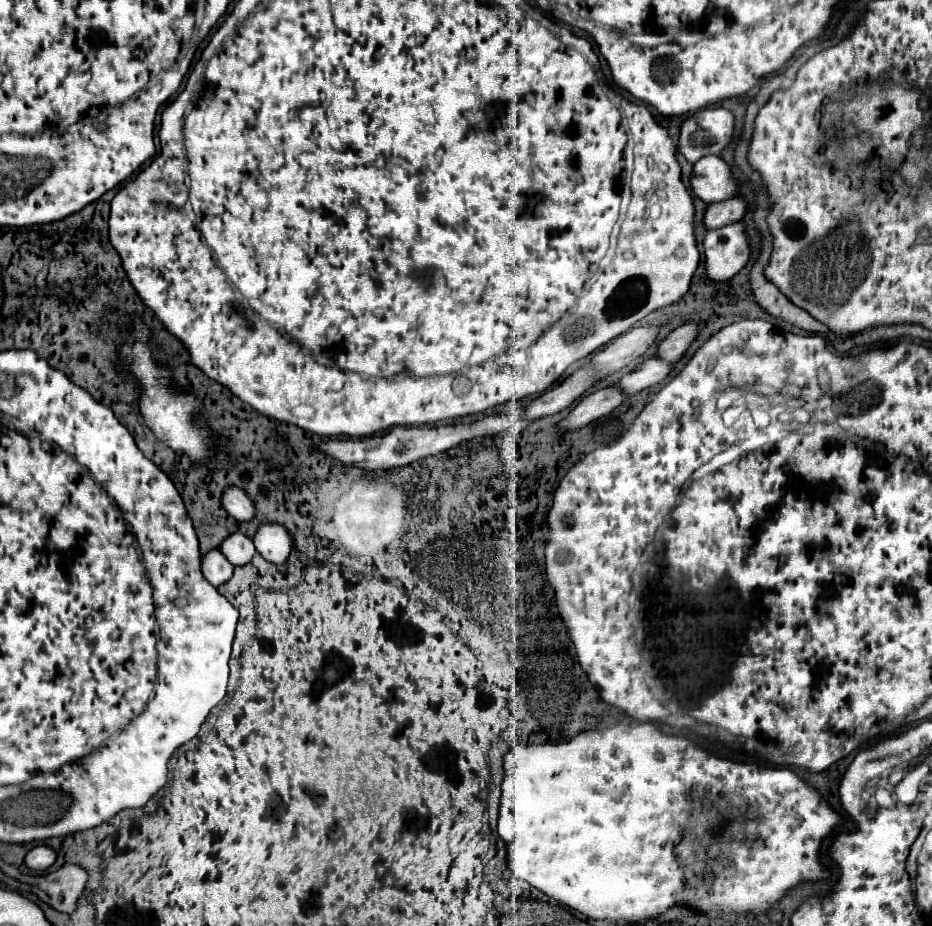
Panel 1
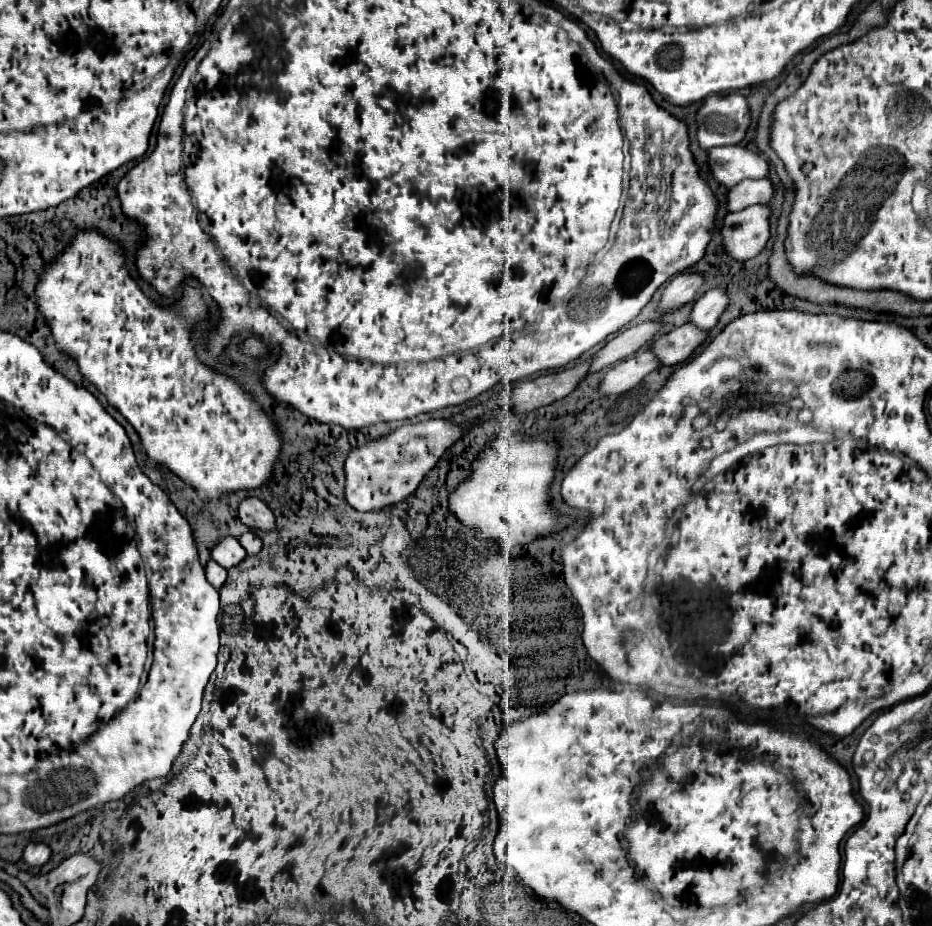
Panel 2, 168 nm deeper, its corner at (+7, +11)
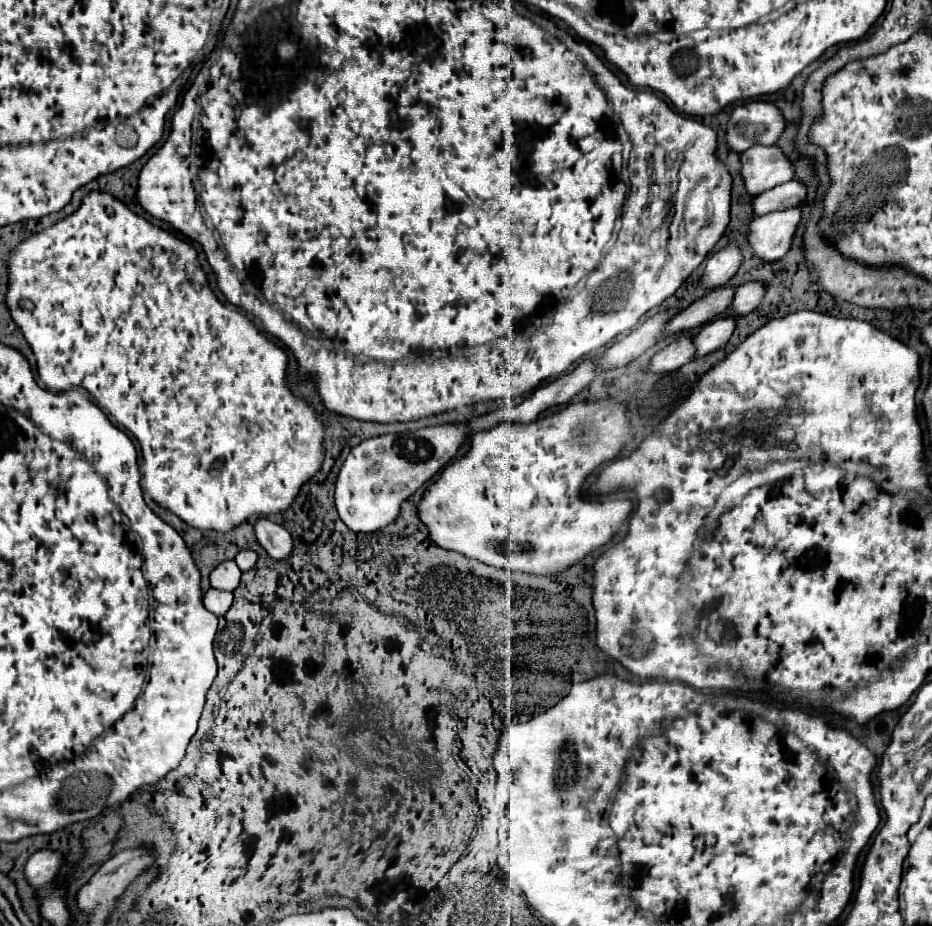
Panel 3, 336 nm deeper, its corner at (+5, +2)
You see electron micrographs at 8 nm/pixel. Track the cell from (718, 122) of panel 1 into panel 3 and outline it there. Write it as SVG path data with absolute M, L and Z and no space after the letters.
M750 101L734 107L726 141L730 149L744 153L752 145L774 145L786 129L782 111L770 101Z

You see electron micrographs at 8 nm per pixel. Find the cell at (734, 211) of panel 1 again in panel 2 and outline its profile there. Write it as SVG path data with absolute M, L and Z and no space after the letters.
M768 178L762 180L742 180L734 188L728 190L726 210L738 212L752 204L766 204L772 198L772 182Z

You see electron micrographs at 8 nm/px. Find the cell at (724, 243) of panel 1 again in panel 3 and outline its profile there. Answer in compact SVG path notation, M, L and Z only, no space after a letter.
M792 207L786 211L776 211L752 219L748 241L754 253L764 261L782 259L792 247L792 239L796 235L800 219L802 219L800 207Z

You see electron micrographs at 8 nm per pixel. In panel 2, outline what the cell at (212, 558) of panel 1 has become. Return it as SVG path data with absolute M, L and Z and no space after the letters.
M208 560L206 564L206 578L214 588L220 588L226 582L226 568L216 564L214 560Z

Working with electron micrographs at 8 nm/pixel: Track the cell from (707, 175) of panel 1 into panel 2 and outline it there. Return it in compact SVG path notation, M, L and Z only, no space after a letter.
M744 146L708 148L706 154L714 180L726 188L736 186L746 178L764 178L768 174L764 156Z

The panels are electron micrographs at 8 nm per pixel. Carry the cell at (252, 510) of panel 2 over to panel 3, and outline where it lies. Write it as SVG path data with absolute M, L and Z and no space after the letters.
M260 517L254 531L256 531L260 545L268 551L268 555L272 559L276 559L276 561L290 559L292 549L294 549L294 541L292 541L292 535L282 525L276 525L270 519Z

